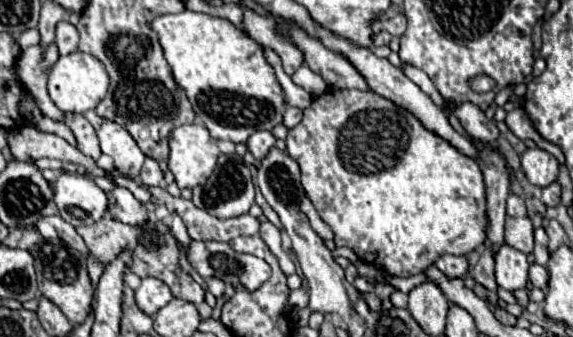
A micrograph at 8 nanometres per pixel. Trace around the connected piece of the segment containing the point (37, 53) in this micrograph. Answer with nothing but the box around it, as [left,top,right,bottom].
[17,44,65,122]

